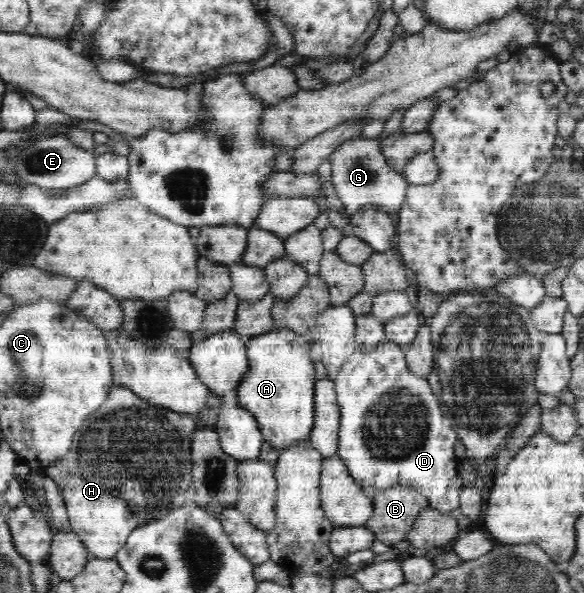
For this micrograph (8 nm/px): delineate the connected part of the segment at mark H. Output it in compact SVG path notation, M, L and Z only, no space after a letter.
M119 384L110 389L107 399L93 415L87 415L68 453L53 467L45 469L43 475L57 483L72 531L83 540L91 558L113 558L133 530L165 517L186 502L192 483L191 444L197 427L197 415L152 404Z

